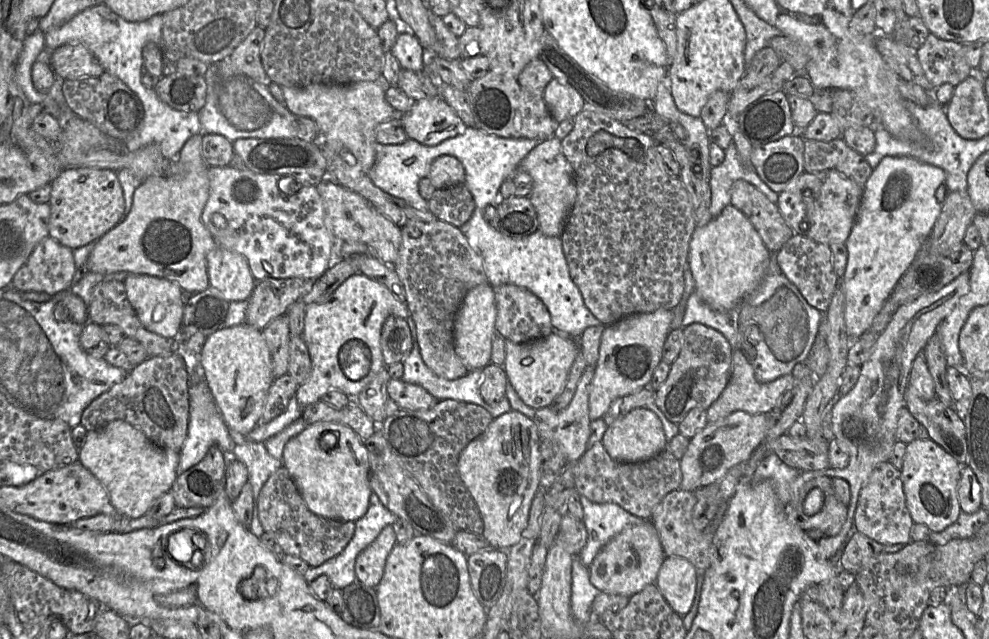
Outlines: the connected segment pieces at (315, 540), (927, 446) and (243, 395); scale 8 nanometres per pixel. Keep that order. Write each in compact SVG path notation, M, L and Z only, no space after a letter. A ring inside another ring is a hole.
M280 467L265 482L258 497L258 517L264 532L273 536L282 555L291 555L317 567L337 556L355 531L355 521L328 519L312 513L285 467Z
M916 439L907 444L901 469L906 505L915 524L923 524L932 532L942 532L962 512L958 499L961 465L932 439Z
M243 323L214 332L206 338L199 365L233 441L235 444L247 441L246 435L259 423L268 390L274 381L271 354L262 330Z

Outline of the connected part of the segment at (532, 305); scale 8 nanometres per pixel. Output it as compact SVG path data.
M514 284L495 286L493 290L497 308L495 328L505 340L521 344L544 338L554 331L547 307L531 291Z

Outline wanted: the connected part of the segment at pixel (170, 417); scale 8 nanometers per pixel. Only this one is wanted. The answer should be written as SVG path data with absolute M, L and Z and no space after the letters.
M184 353L148 357L125 378L94 399L83 411L80 425L96 430L115 420L127 422L160 448L180 452L188 433L189 358Z

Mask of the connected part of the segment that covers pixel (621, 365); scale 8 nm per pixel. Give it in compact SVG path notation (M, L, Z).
M658 309L651 313L638 313L607 325L602 333L599 357L589 390L589 418L602 418L617 398L650 386L653 373L661 362L664 343L671 332L673 311Z

